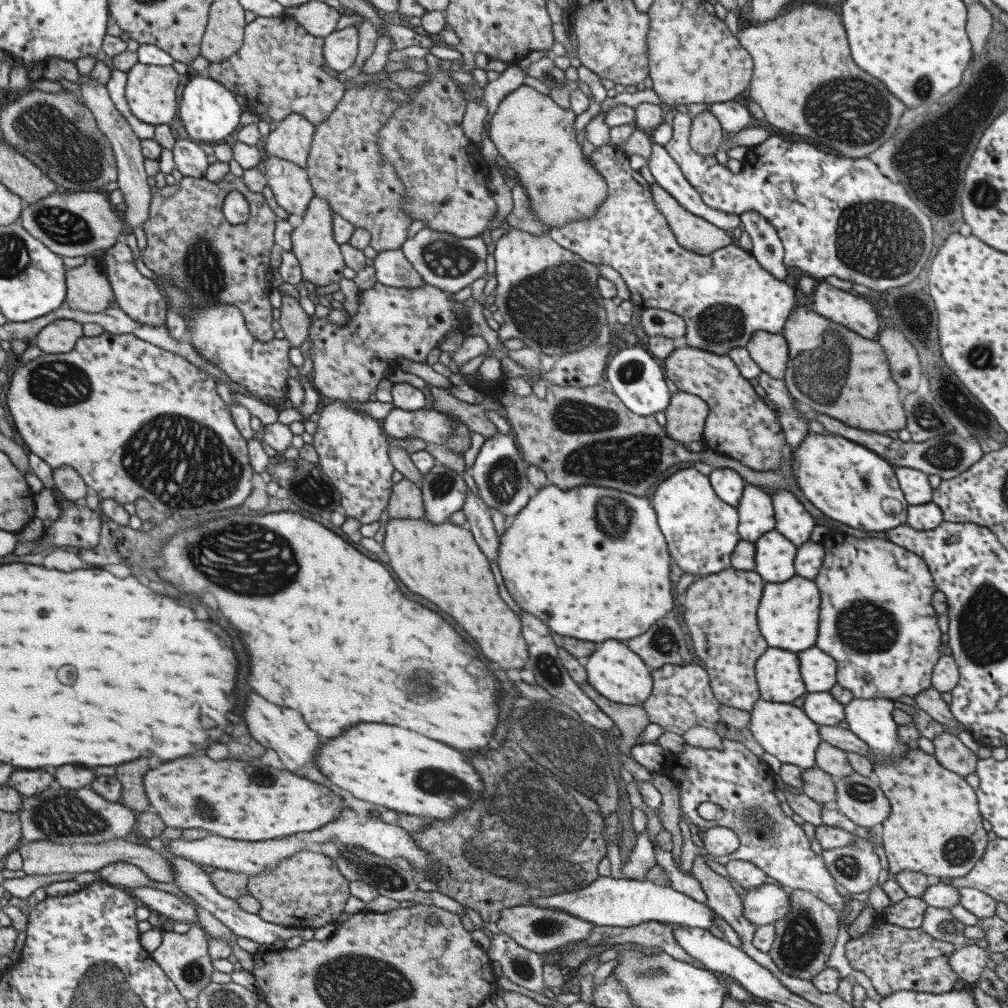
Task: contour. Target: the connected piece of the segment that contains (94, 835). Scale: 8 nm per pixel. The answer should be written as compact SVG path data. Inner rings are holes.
M47 788L34 796L21 796L17 813L21 836L13 850L18 850L19 846L34 840L45 840L55 844L97 844L115 838L128 840L135 832L137 817L137 814L125 805L105 801L87 788Z

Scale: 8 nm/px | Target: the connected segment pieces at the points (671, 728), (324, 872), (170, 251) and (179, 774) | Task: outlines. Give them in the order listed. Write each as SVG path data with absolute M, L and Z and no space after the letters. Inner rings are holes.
M689 663L687 665L664 664L651 669L652 689L649 696L640 704L647 713L649 722L659 724L664 732L673 732L681 736L692 726L713 729L720 723L720 702L713 696L707 671Z
M317 849L300 850L284 858L272 870L264 870L257 876L249 876L247 892L258 900L259 918L284 927L316 929L332 923L343 913L345 900L349 898L349 881L338 871L331 857Z
M183 177L179 189L169 197L161 197L159 192L153 192L148 206L148 216L142 222L142 230L146 238L146 246L140 251L140 260L155 275L169 277L174 285L190 296L190 303L204 305L205 303L219 303L233 305L241 311L243 322L248 331L257 341L268 341L273 338L271 305L267 296L270 281L269 255L275 247L274 222L277 217L266 205L261 193L249 191L243 184L241 177L233 178L231 182L222 179L217 183L207 182L205 178ZM228 192L240 192L248 202L250 213L243 224L229 224L222 213L221 205Z
M207 756L197 758L181 758L173 762L165 762L153 770L147 770L143 776L143 789L149 800L149 808L154 811L169 828L183 830L201 828L208 834L222 836L231 840L269 840L281 838L297 832L311 832L322 824L327 824L347 806L341 805L341 798L329 792L323 786L317 786L305 778L299 778L291 772L279 772L271 766L265 766L265 772L257 767L252 768L252 776L245 772L245 762L241 760L209 760Z

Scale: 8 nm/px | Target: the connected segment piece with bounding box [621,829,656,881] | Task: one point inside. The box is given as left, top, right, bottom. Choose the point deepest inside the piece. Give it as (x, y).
(640, 859)

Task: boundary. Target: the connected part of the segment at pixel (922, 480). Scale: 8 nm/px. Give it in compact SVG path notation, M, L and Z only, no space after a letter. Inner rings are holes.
M894 467L894 475L908 505L925 504L931 500L928 475L905 467Z

